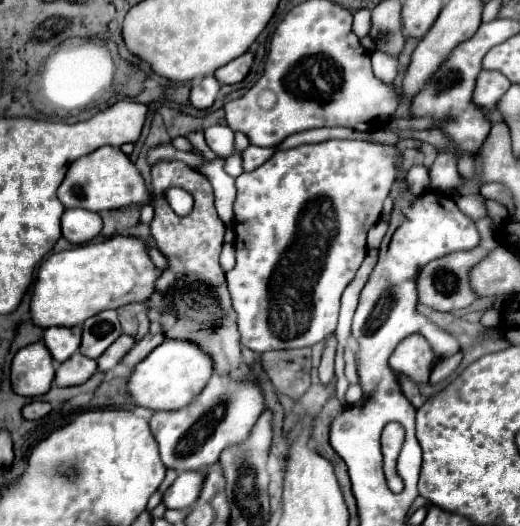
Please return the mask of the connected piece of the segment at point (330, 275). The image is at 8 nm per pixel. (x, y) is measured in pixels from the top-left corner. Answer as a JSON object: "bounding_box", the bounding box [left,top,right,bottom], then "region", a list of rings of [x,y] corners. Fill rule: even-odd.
{"bounding_box":[227,139,397,353],"region":[[[327,139],[277,151],[261,167],[237,177],[235,249],[237,263],[227,273],[237,311],[241,343],[257,353],[299,349],[325,341],[335,333],[339,301],[365,259],[367,231],[379,221],[383,199],[395,181],[397,147],[351,139]]]}

